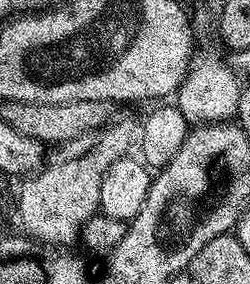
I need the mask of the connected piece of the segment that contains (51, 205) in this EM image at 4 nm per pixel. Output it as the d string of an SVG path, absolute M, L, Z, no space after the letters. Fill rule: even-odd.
M116 117L93 131L87 131L76 139L63 145L56 145L46 155L42 166L30 176L22 179L23 187L19 190L19 222L23 225L22 233L37 242L46 242L49 246L74 247L79 242L79 233L93 215L100 213L101 180L109 172L109 164L128 157L130 148L137 138L137 122L131 118Z

